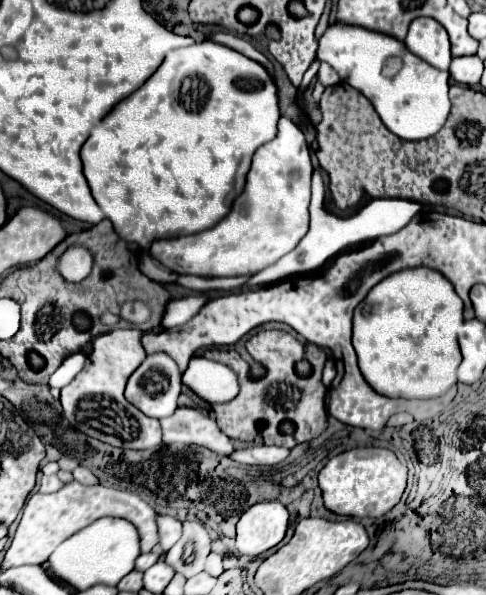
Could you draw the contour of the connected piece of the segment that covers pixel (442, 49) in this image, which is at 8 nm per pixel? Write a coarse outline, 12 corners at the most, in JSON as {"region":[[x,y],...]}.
{"region":[[430,17],[410,23],[404,43],[432,67],[448,71],[446,29]]}

